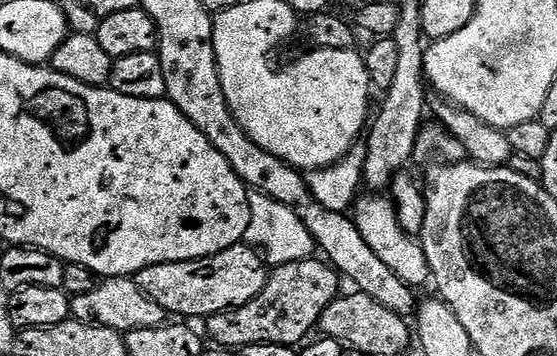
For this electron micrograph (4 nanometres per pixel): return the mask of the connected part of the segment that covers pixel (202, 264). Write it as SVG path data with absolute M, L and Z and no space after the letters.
M243 242L208 258L144 266L144 270L134 273L132 279L140 290L144 290L144 294L148 294L148 298L152 298L152 302L158 303L171 317L205 318L252 302L252 298L264 290L267 275L266 261L257 249Z

